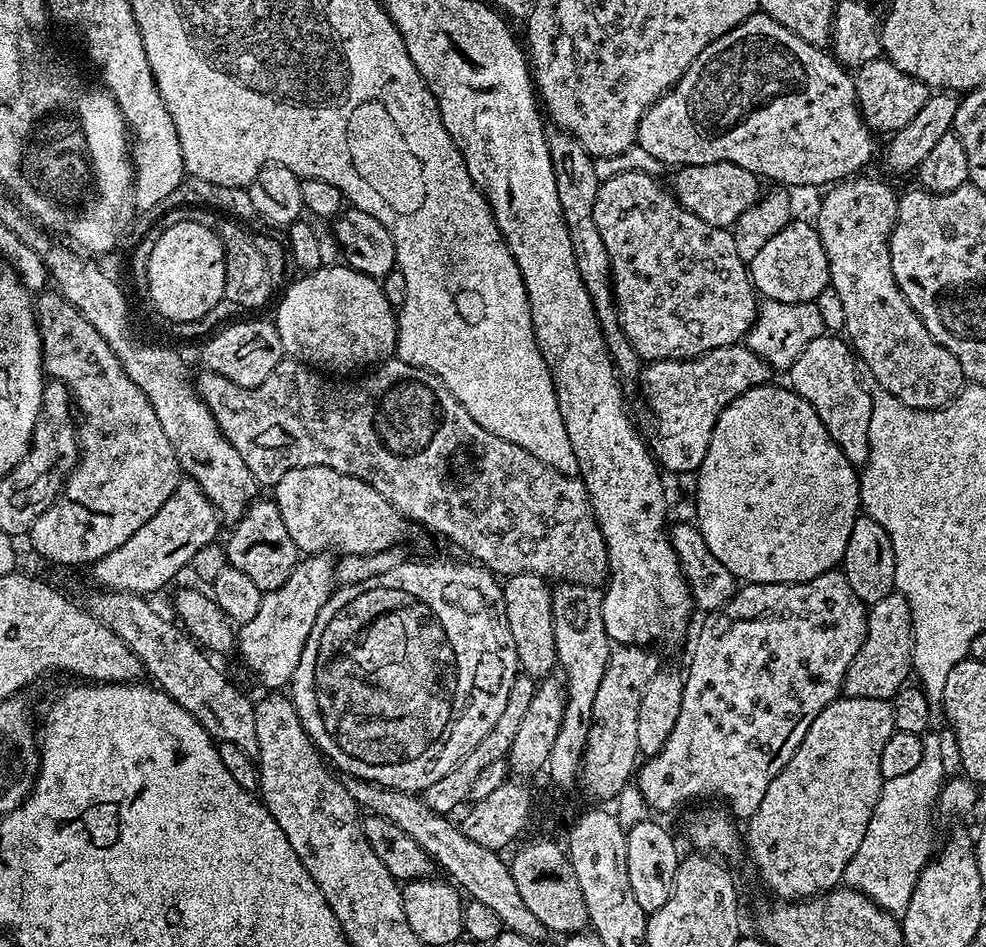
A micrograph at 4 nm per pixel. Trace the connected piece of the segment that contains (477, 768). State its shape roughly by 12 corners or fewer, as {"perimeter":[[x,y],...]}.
{"perimeter":[[513,675],[494,730],[434,786],[426,806],[452,811],[485,766],[507,757],[526,714],[533,677]]}

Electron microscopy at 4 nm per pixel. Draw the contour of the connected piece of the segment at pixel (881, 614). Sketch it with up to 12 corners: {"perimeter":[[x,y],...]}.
{"perimeter":[[891,592],[867,609],[844,696],[890,700],[910,674],[912,619]]}

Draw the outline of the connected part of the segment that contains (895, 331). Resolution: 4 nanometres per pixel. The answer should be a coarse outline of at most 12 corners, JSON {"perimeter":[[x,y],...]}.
{"perimeter":[[837,180],[815,230],[843,331],[911,408],[965,387],[896,284],[897,189]]}

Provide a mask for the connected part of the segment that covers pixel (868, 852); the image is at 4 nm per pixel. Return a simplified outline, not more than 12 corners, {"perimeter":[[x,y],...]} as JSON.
{"perimeter":[[944,748],[880,785],[843,883],[900,918],[930,859]]}

